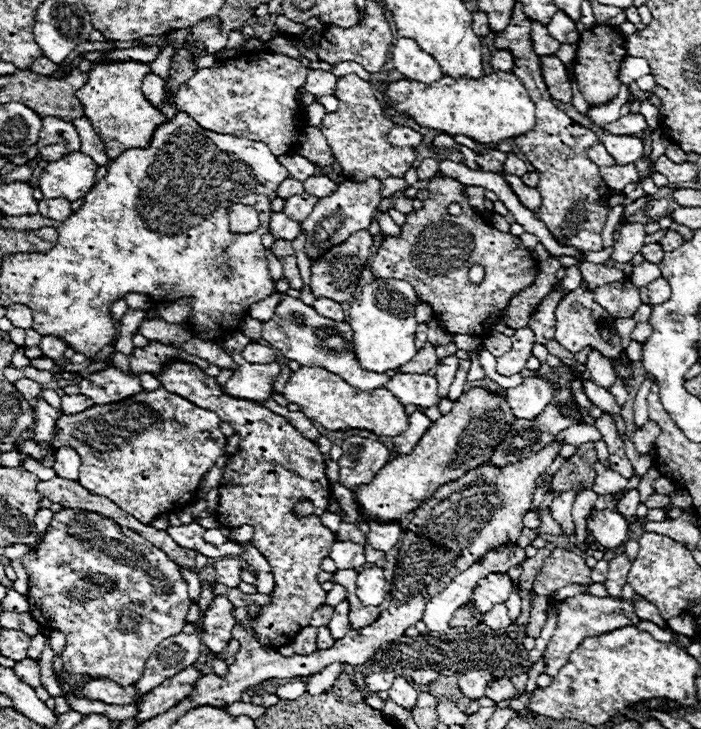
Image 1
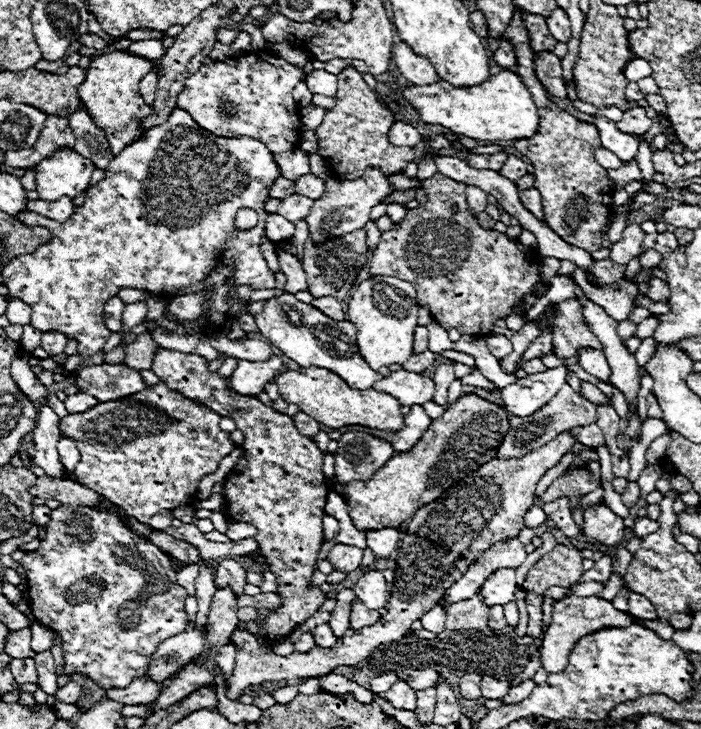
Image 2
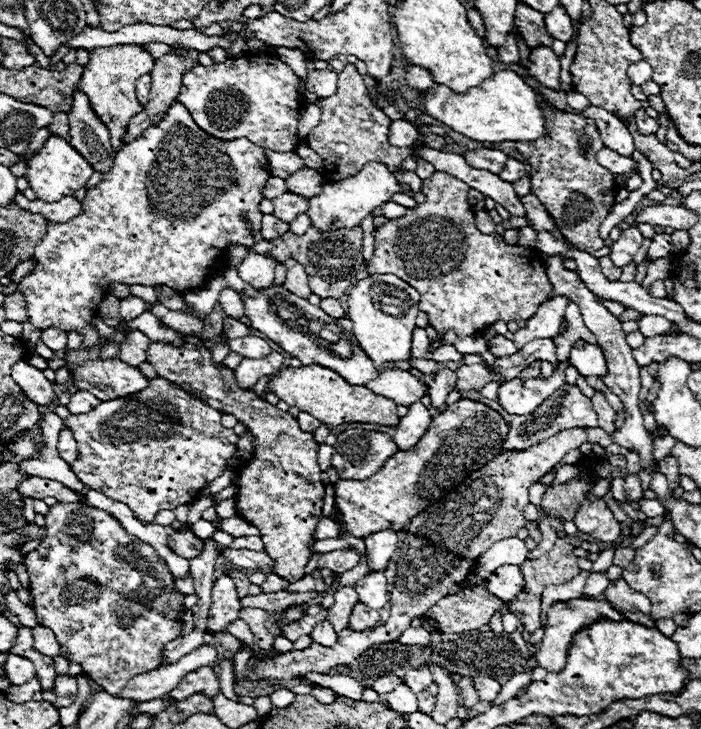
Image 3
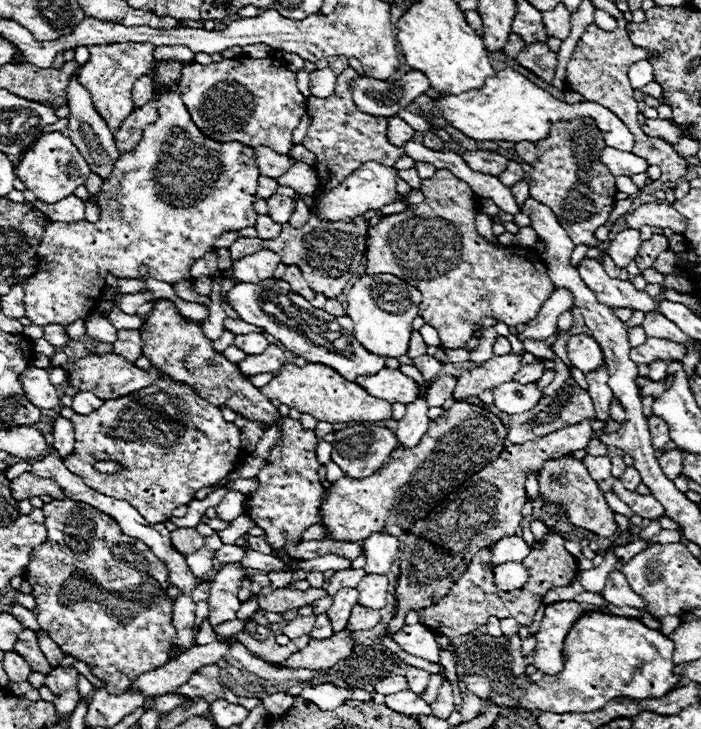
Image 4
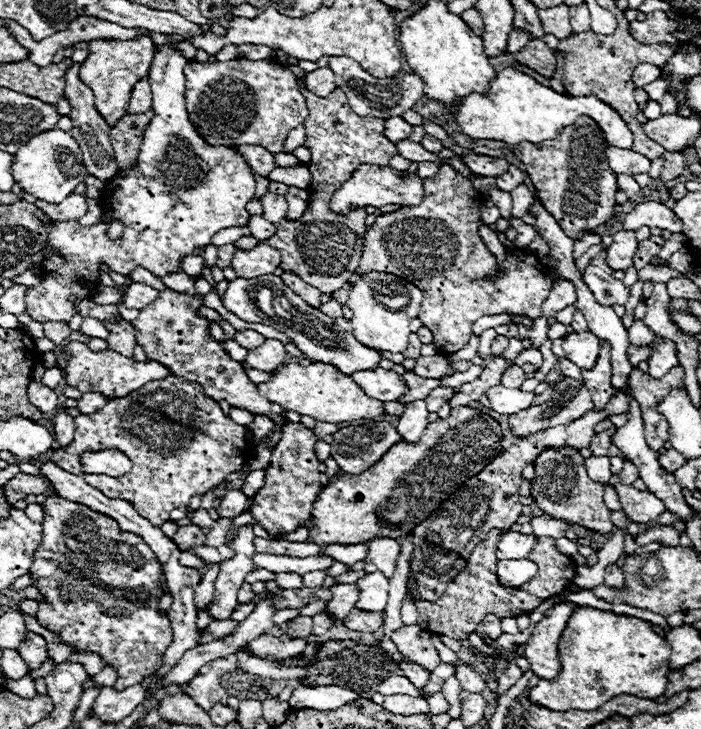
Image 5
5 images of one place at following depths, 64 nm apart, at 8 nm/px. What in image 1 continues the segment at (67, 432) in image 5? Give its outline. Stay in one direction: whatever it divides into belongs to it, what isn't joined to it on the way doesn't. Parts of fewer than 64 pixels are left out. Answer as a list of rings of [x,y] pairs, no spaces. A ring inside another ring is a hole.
[[[60,448],[56,454],[56,464],[54,464],[54,472],[60,478],[70,478],[70,480],[78,480],[80,474],[80,458],[76,454],[76,450],[70,448]]]

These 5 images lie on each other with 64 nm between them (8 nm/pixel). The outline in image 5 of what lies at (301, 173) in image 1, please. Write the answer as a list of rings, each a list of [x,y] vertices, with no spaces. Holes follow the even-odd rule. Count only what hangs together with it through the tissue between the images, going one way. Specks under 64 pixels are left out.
[[[238,146],[238,152],[242,152],[246,162],[254,170],[254,174],[268,176],[278,166],[274,160],[274,154],[262,146]]]

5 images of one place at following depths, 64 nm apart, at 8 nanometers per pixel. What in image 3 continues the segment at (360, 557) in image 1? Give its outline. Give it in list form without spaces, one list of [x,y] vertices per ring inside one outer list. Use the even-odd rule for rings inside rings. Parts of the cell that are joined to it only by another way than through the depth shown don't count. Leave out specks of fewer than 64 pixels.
[[[332,550],[332,552],[326,552],[318,560],[318,566],[330,568],[334,574],[342,574],[342,572],[352,570],[358,562],[360,562],[358,550]]]

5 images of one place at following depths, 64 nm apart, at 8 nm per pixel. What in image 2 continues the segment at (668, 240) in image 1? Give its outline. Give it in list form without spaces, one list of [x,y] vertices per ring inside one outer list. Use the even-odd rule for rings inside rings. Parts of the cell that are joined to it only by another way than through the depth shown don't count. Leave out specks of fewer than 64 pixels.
[[[662,232],[658,234],[658,240],[656,240],[656,246],[654,250],[658,250],[660,254],[668,254],[672,250],[678,248],[678,242],[676,242],[676,236],[672,232]]]

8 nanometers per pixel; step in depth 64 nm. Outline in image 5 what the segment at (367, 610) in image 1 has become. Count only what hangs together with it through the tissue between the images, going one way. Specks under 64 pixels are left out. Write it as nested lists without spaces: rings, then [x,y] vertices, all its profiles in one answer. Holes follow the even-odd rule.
[[[356,608],[346,616],[346,622],[344,626],[350,628],[350,630],[356,630],[356,632],[376,632],[380,626],[382,626],[382,614],[378,612],[366,612],[366,610],[358,610],[362,614],[356,614]]]

